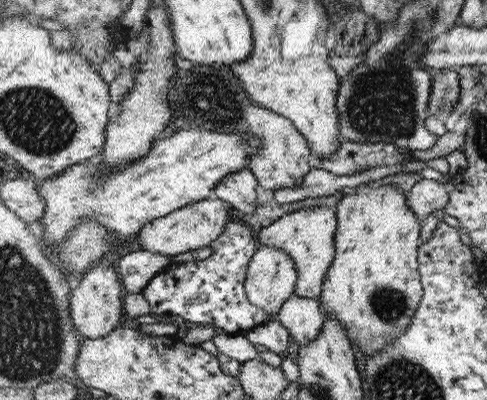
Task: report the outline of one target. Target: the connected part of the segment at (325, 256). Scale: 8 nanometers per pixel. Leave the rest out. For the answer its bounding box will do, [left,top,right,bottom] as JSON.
[259,206,338,299]

